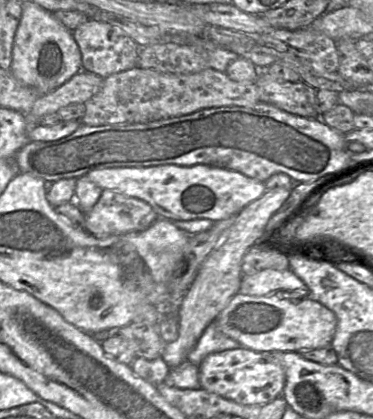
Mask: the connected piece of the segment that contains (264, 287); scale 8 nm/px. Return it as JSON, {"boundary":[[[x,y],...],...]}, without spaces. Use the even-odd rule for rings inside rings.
{"boundary":[[[265,269],[251,276],[242,276],[239,293],[250,296],[285,295],[291,299],[303,299],[309,296],[309,289],[290,269]]]}

